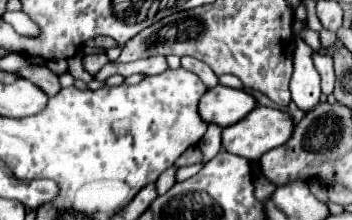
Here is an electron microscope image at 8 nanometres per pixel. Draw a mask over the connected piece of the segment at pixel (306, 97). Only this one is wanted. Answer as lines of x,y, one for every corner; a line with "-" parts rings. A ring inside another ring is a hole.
293,20
293,76
291,76
291,98
301,110
311,110
321,100
319,88
319,72
313,66
313,50
303,40
301,32
307,30
307,20

